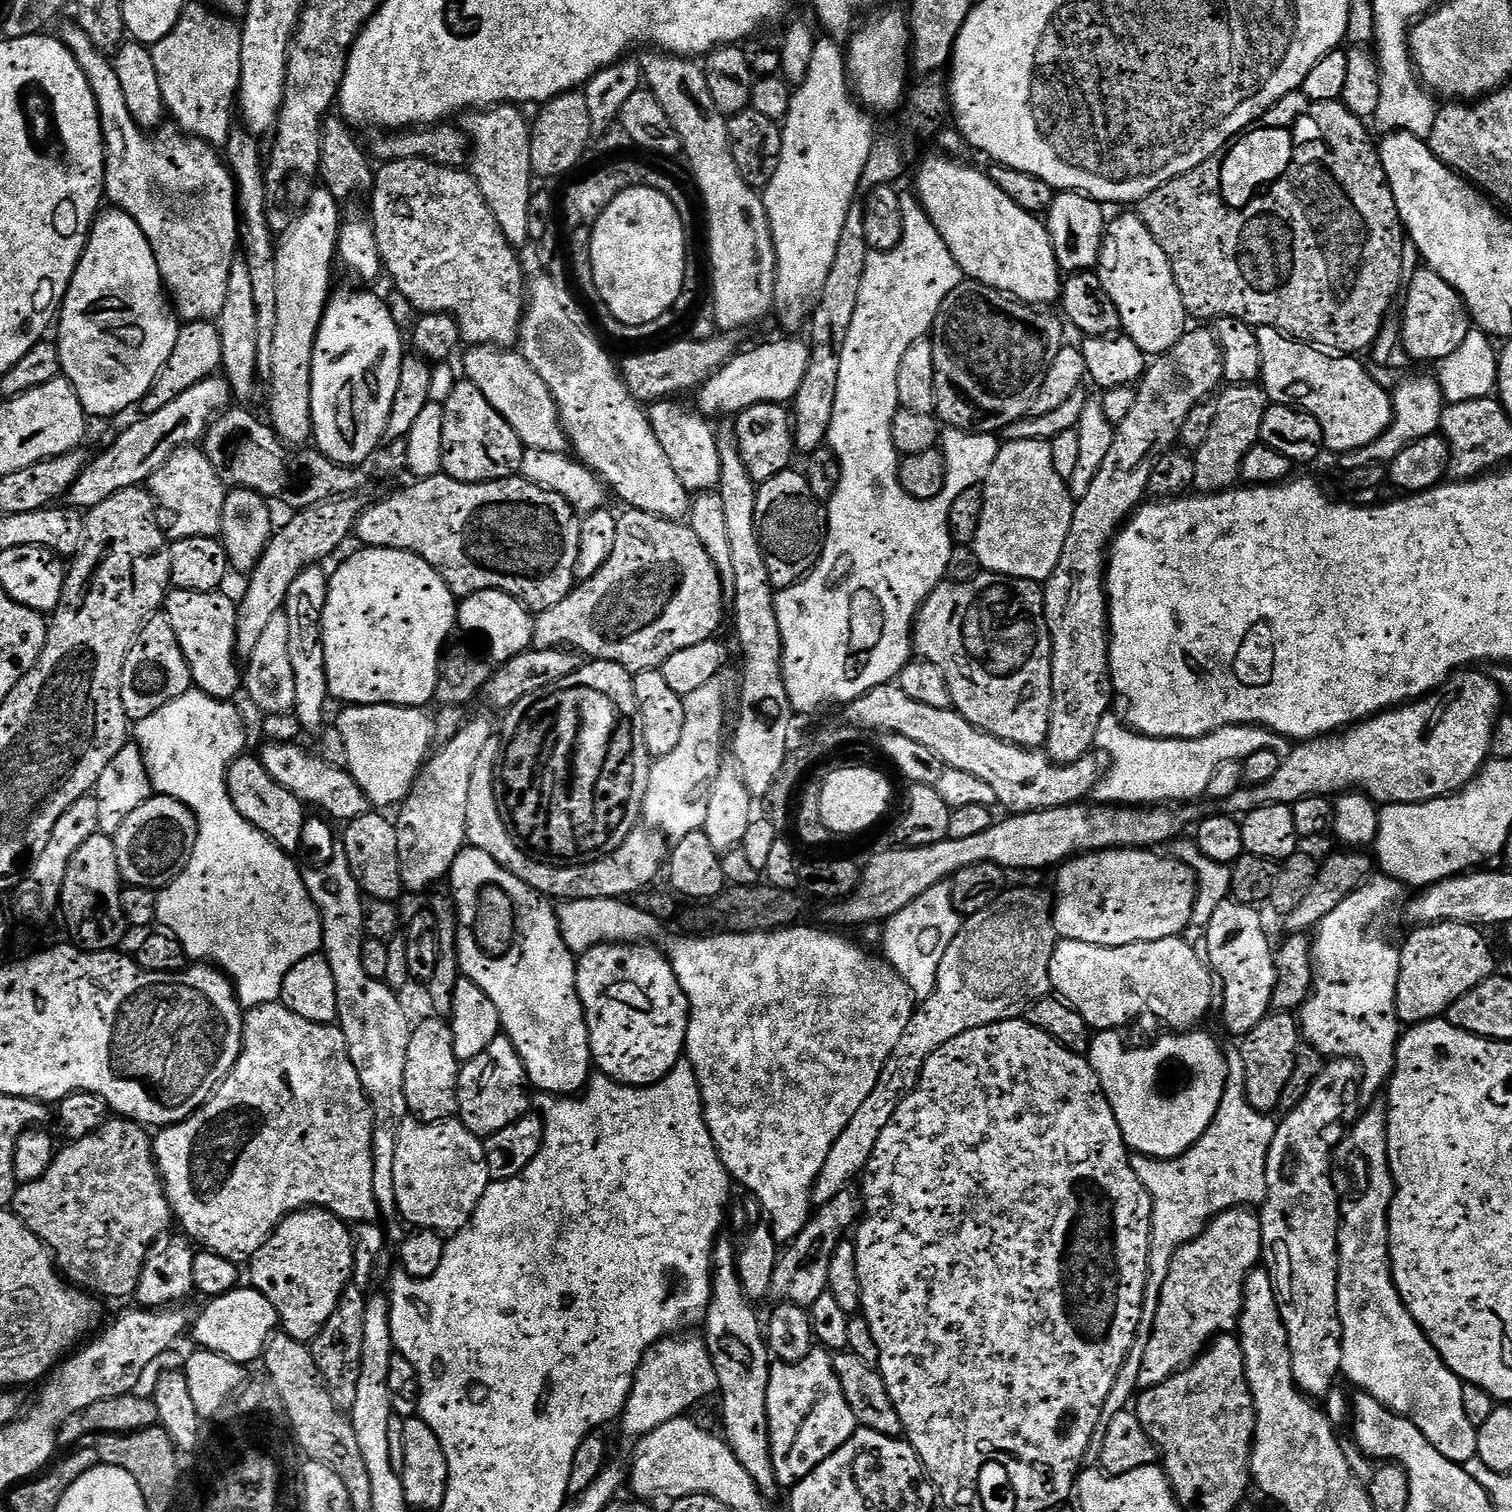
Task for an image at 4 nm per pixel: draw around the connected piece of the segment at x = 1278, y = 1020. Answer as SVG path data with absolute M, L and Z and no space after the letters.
M1273 1011L1248 1036L1243 1037L1238 1051L1244 1063L1244 1085L1246 1098L1254 1110L1272 1114L1280 1108L1282 1090L1286 1090L1286 1082L1290 1082L1290 1074L1294 1074L1294 1058L1296 1049L1302 1043L1302 1029L1297 1017L1292 1012Z

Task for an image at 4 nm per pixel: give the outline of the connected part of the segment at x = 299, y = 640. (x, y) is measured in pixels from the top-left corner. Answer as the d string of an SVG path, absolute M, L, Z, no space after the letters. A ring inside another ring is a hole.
M309 566L304 569L298 578L294 578L294 583L290 585L290 594L286 594L286 602L282 611L290 622L290 666L294 669L294 700L296 707L294 715L300 723L305 733L319 733L325 727L324 711L330 705L328 695L328 679L326 678L326 654L324 653L324 643L322 642L322 614L326 606L328 597L329 573L323 572L323 567Z

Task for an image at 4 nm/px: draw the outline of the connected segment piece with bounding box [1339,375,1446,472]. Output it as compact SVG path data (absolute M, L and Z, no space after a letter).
M1430 375L1430 377L1416 376L1413 380L1410 380L1410 378L1405 379L1391 393L1391 398L1391 426L1377 440L1370 442L1370 446L1359 448L1357 452L1343 453L1339 460L1342 466L1341 469L1344 472L1365 468L1371 464L1388 464L1398 454L1402 454L1402 450L1406 450L1406 446L1410 446L1427 436L1437 435L1440 419L1446 407L1446 401L1443 390L1440 388L1436 378Z

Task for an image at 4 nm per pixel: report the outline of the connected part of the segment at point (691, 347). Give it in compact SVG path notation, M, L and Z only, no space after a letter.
M717 334L709 340L676 340L673 344L664 344L661 348L652 348L649 352L636 352L622 360L624 383L632 391L632 397L638 402L655 402L679 397L679 392L695 393L712 375L724 367L737 355L737 337L732 334Z

